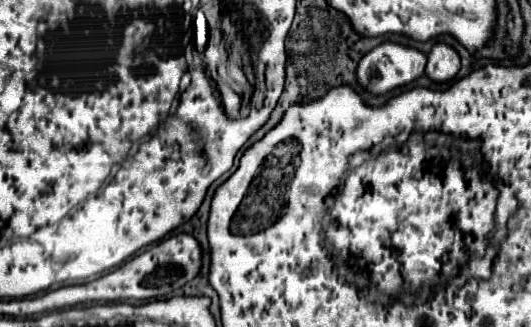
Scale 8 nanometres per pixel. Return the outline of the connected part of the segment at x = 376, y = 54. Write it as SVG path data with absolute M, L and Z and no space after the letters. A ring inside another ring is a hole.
M387 40L367 52L357 68L359 84L373 92L385 94L395 86L413 82L425 72L427 56L411 46Z

